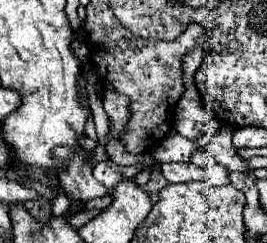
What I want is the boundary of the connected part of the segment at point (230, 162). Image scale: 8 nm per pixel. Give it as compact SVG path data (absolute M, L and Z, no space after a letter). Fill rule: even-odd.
M227 125L221 127L221 131L215 135L215 139L209 143L209 153L213 157L215 163L223 165L229 173L233 171L239 171L239 173L249 173L247 169L247 161L241 159L231 143L231 133L233 129L229 129Z

